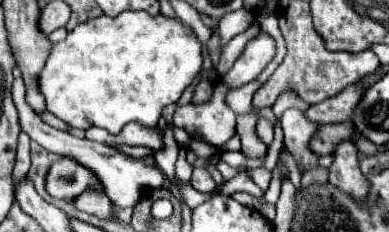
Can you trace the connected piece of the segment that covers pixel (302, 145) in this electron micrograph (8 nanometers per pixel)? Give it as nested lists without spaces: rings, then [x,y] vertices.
[[[289,108],[282,115],[282,129],[284,129],[284,147],[296,157],[296,161],[306,167],[316,167],[316,155],[308,149],[308,143],[314,135],[318,124],[308,121],[304,113],[298,108]]]

